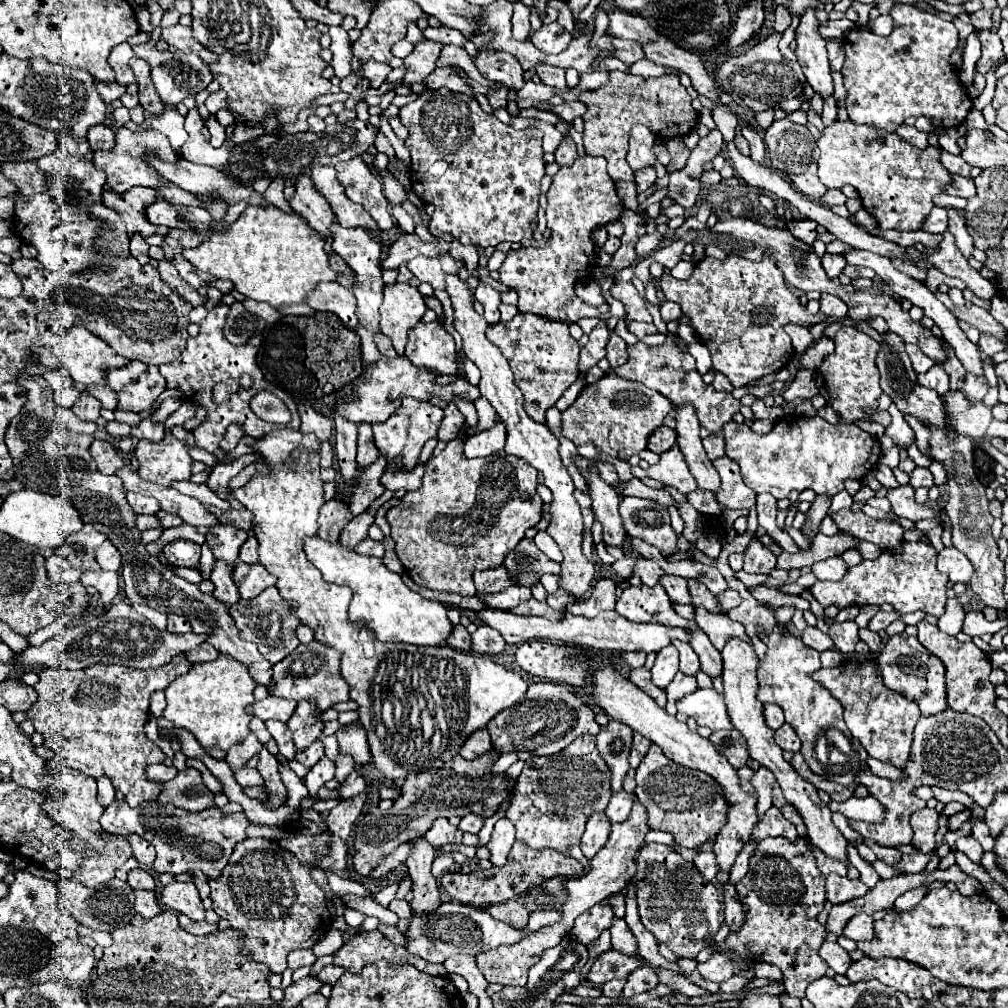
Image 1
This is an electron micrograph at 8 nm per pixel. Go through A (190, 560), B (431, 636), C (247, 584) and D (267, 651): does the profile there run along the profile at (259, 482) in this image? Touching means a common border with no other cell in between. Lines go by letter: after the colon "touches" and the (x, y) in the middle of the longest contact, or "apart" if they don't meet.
A: apart
B: touches (326, 580)
C: touches (269, 571)
D: touches (289, 604)

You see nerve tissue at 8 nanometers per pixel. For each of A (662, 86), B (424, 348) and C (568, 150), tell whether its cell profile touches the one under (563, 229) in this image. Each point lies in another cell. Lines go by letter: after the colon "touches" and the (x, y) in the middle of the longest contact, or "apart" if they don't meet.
A: touches (606, 165)
B: apart
C: touches (570, 164)

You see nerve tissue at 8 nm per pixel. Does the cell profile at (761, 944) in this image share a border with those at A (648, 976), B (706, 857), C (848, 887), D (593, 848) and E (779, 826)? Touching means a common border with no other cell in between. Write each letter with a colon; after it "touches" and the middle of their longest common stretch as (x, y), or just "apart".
A: apart
B: apart
C: touches (824, 888)
D: apart
E: touches (779, 836)

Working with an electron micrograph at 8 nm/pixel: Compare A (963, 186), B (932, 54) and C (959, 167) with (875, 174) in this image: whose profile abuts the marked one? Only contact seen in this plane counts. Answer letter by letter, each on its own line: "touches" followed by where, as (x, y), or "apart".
A: touches (948, 183)
B: touches (871, 125)
C: touches (942, 164)

